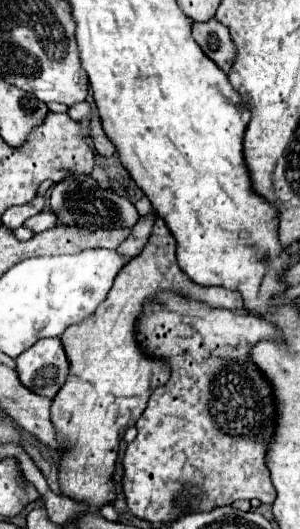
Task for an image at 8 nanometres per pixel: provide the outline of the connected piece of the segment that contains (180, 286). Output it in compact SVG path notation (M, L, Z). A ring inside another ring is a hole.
M156 218L148 244L136 258L132 258L132 262L128 262L120 270L106 302L98 306L92 318L86 318L84 322L70 326L62 334L62 344L70 362L70 376L68 376L68 382L60 388L60 392L52 400L52 424L56 426L60 442L62 444L66 442L66 450L62 452L62 462L60 462L60 488L64 496L70 496L80 502L88 502L90 506L94 504L94 482L112 482L118 444L124 432L130 426L134 426L136 420L142 416L150 394L158 386L168 382L168 376L170 376L168 362L156 356L148 356L138 342L138 318L144 312L146 304L154 302L160 292L172 292L172 294L196 300L200 304L206 304L210 308L224 308L232 312L242 310L244 306L242 296L236 290L226 290L222 286L200 286L180 270L176 262L176 242L168 232L166 222L162 218Z

